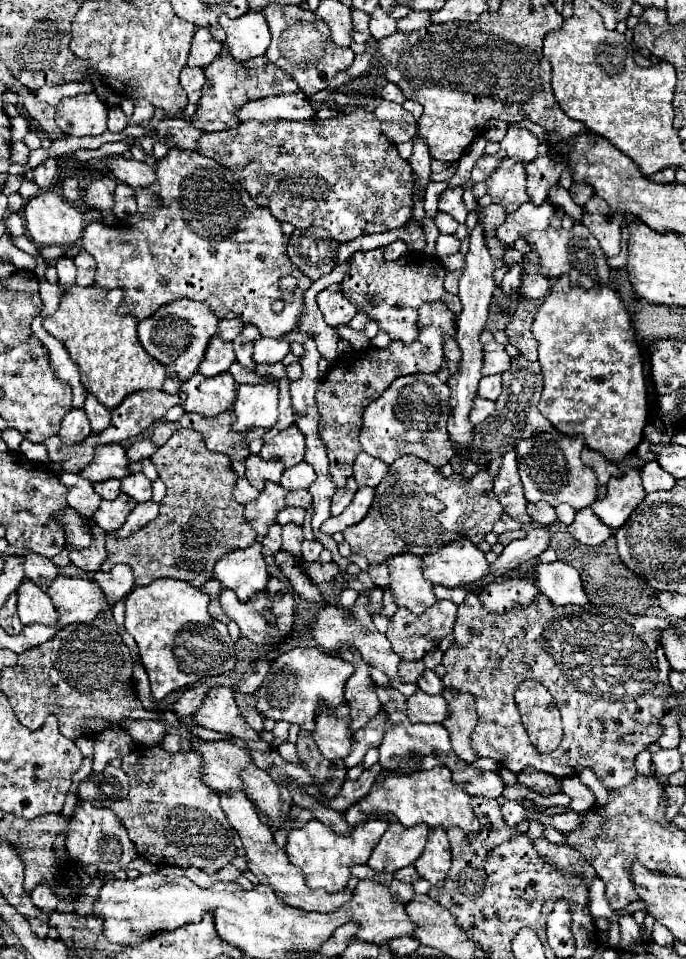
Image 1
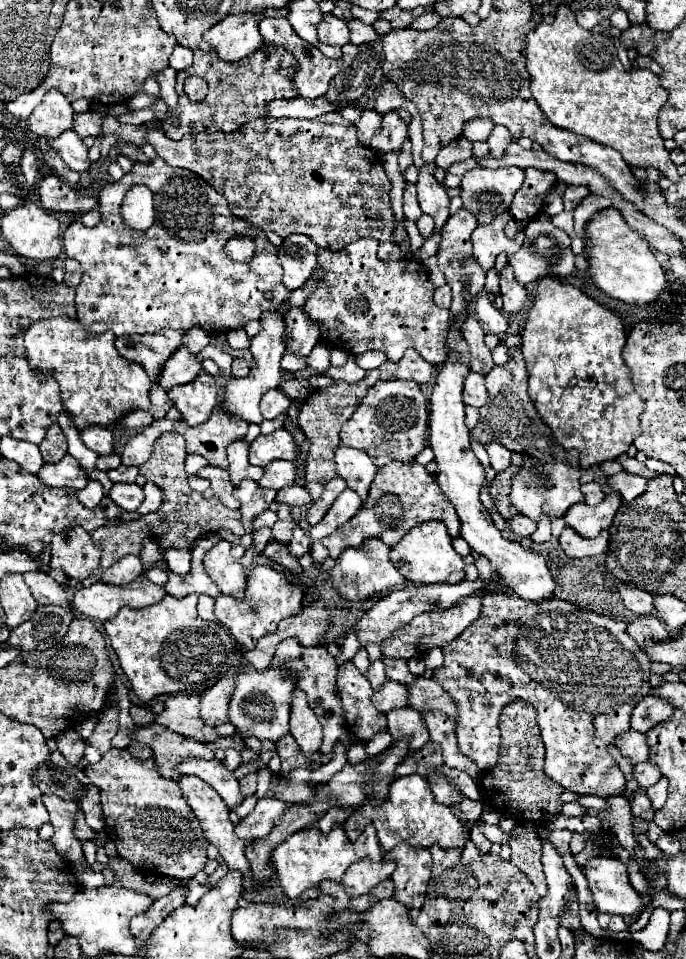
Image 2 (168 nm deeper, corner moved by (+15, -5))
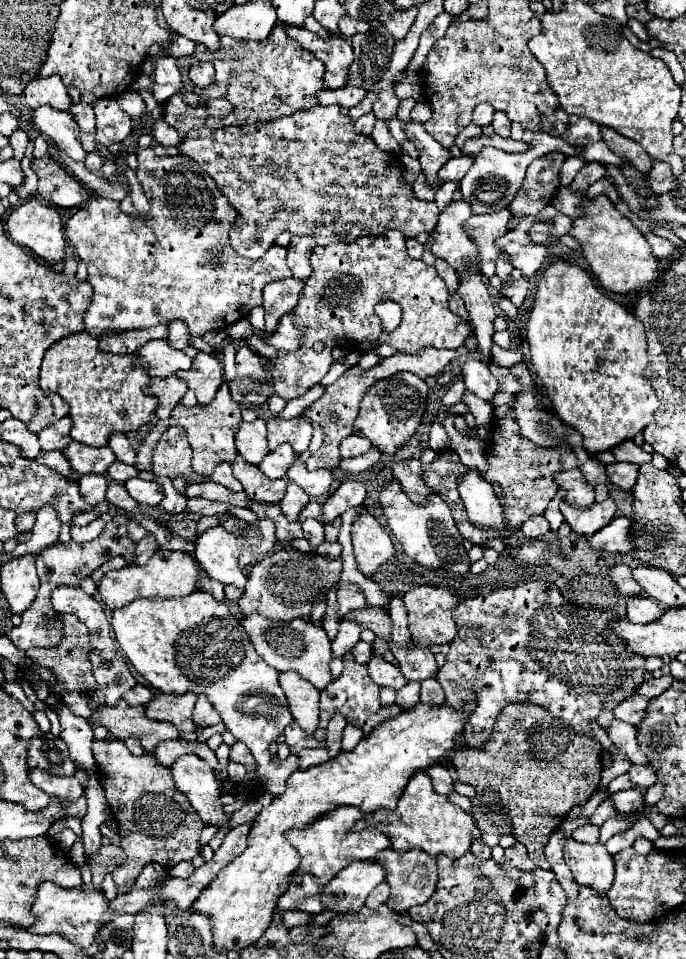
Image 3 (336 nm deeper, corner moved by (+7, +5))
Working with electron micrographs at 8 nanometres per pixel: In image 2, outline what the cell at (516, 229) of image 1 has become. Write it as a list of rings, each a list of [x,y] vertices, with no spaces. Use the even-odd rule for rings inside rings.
[[[508,212],[502,216],[496,216],[490,224],[480,224],[472,232],[472,242],[474,242],[474,260],[482,266],[484,272],[488,272],[494,266],[494,260],[498,254],[506,252],[508,256],[516,252],[516,244],[524,242],[524,234],[520,232],[516,240],[506,238],[504,226],[508,222]]]

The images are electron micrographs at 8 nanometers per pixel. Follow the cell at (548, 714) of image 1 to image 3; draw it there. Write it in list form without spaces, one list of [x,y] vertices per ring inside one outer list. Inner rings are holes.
[[[516,702],[500,712],[490,744],[456,750],[452,764],[458,772],[458,780],[470,784],[476,794],[496,790],[496,796],[502,796],[504,808],[508,808],[514,822],[516,840],[526,846],[532,862],[542,870],[550,870],[544,844],[552,830],[564,822],[566,814],[574,806],[588,802],[596,792],[602,772],[600,754],[602,746],[598,740],[562,730],[562,722],[552,718],[542,706]]]

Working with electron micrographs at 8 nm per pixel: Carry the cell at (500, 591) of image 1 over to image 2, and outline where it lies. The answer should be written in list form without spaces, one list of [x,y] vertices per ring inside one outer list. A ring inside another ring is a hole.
[[[478,596],[460,598],[460,602],[456,602],[452,608],[446,608],[446,610],[422,612],[422,614],[414,616],[408,624],[394,630],[392,636],[380,644],[382,654],[390,656],[390,658],[406,658],[408,660],[412,656],[422,656],[430,648],[444,648],[456,636],[460,636],[478,616],[480,616],[480,598]]]

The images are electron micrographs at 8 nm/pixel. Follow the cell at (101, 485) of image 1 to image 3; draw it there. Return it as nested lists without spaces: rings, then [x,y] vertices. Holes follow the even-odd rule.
[[[84,474],[78,480],[80,486],[80,494],[84,496],[84,500],[92,506],[100,504],[106,500],[106,478],[100,474]]]

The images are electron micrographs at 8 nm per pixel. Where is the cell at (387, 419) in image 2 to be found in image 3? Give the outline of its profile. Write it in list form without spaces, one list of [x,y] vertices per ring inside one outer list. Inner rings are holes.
[[[400,372],[378,380],[362,398],[360,414],[354,420],[354,434],[368,438],[382,454],[394,454],[416,434],[426,410],[426,394],[426,382],[412,372]]]

